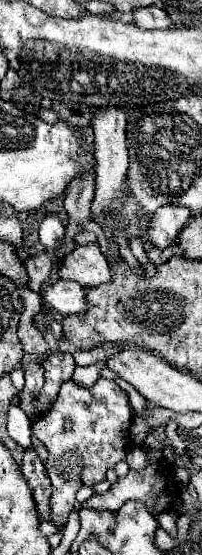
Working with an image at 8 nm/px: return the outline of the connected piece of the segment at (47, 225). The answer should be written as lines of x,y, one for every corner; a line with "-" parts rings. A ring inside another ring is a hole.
48,213
40,225
40,241
48,251
56,251
64,243
64,225
56,213

